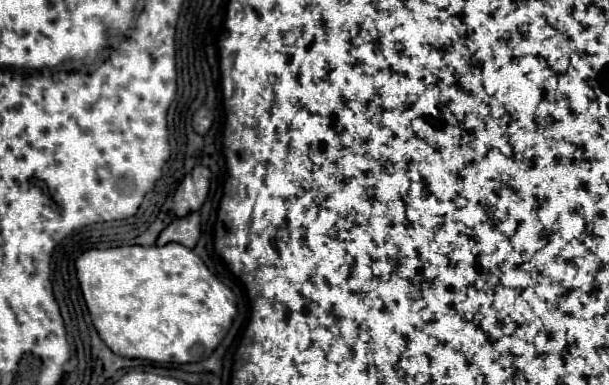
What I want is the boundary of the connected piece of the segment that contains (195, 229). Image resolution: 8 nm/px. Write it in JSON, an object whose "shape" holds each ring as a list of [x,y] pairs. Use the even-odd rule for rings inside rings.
{"shape":[[[191,212],[183,218],[173,220],[157,238],[157,246],[165,246],[169,242],[183,244],[187,248],[195,248],[199,240],[199,212]]]}

